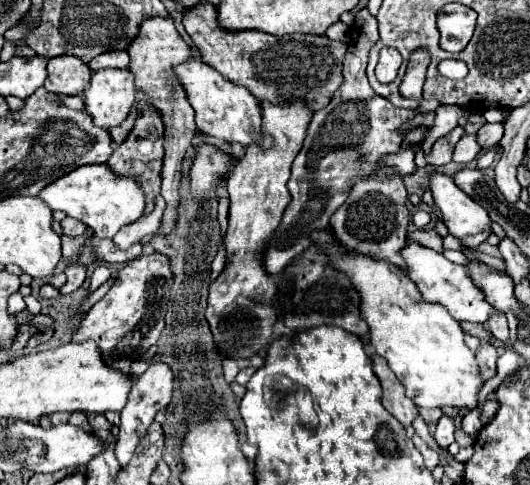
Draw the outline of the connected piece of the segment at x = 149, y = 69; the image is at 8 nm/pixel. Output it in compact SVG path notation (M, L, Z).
M156 17L156 19L144 19L144 23L140 23L140 31L136 35L136 39L132 41L132 45L128 45L128 55L130 55L130 71L136 75L136 85L140 87L140 91L146 93L148 103L156 105L162 121L164 121L164 167L162 167L162 197L166 199L166 209L162 215L162 223L158 227L158 235L166 237L170 235L170 231L174 229L176 221L178 221L178 203L180 203L180 195L178 195L178 185L182 179L182 157L186 153L186 149L192 145L192 139L196 135L196 123L194 123L194 109L190 107L184 87L180 85L180 81L174 75L174 65L184 63L190 59L190 47L184 43L184 39L178 35L172 19L164 19L164 17Z

